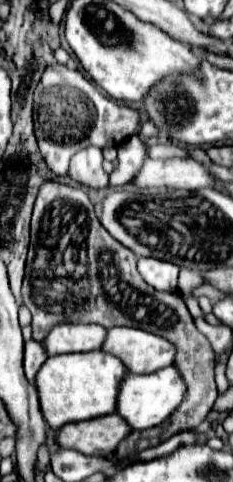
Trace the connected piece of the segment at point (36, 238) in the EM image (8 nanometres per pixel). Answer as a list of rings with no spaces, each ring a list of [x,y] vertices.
[[[53,180],[43,182],[31,220],[31,246],[21,294],[23,304],[33,316],[33,338],[39,342],[43,342],[47,332],[57,324],[83,322],[101,324],[103,328],[135,326],[171,340],[175,346],[177,354],[173,366],[187,386],[183,402],[163,424],[143,432],[131,432],[117,446],[117,460],[123,460],[129,454],[139,454],[149,446],[157,446],[177,432],[193,430],[207,418],[217,398],[213,378],[215,352],[209,340],[195,328],[185,302],[177,292],[157,292],[141,278],[137,272],[137,256],[113,236],[107,236],[89,196],[81,188]]]

